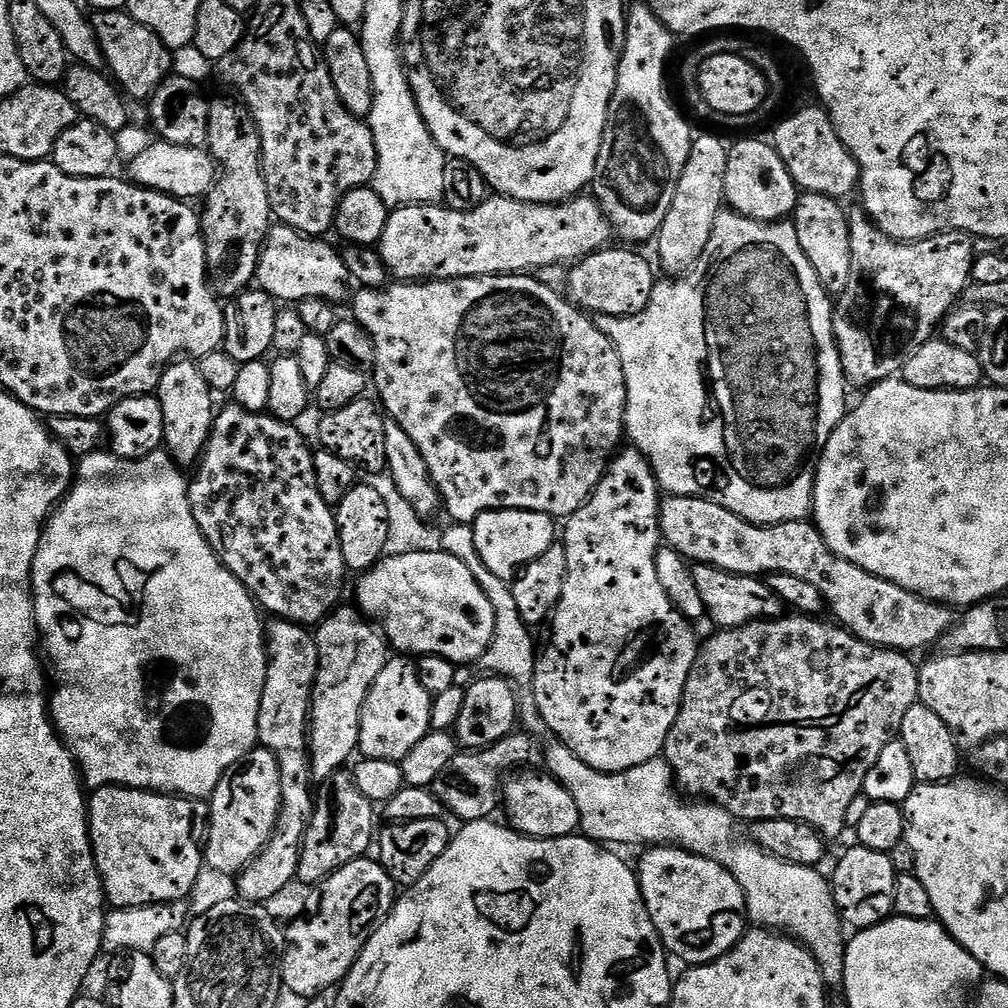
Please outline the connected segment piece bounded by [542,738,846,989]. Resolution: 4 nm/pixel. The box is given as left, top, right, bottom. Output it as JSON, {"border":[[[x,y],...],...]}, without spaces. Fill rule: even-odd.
{"border":[[[552,738],[549,739],[549,744],[543,745],[542,748],[542,760],[543,763],[548,763],[547,771],[557,780],[560,785],[562,785],[566,791],[570,794],[570,798],[574,798],[574,806],[578,806],[578,814],[580,815],[580,826],[579,831],[583,835],[587,836],[588,839],[597,841],[605,846],[616,846],[612,844],[644,844],[643,846],[675,846],[684,849],[685,852],[692,852],[695,856],[705,856],[708,860],[716,860],[722,865],[724,869],[730,874],[734,874],[734,878],[738,882],[738,886],[742,886],[744,891],[744,897],[746,898],[746,906],[748,907],[748,918],[753,925],[759,926],[761,928],[766,928],[769,930],[775,930],[781,934],[787,934],[792,937],[793,940],[800,941],[804,947],[809,948],[814,954],[814,958],[820,963],[820,969],[824,975],[825,985],[829,989],[836,988],[839,989],[844,983],[844,950],[846,947],[846,925],[843,920],[840,919],[840,911],[838,906],[834,902],[832,897],[832,885],[830,883],[829,877],[824,876],[820,873],[820,870],[816,868],[807,868],[806,866],[798,866],[797,864],[791,864],[785,860],[778,859],[777,856],[770,855],[769,852],[763,852],[756,845],[756,841],[751,838],[742,837],[736,833],[736,827],[738,827],[738,821],[736,817],[729,814],[725,808],[720,808],[716,804],[710,804],[707,802],[693,802],[691,799],[685,798],[678,791],[673,778],[672,778],[672,768],[668,764],[668,761],[663,758],[657,758],[651,760],[650,762],[642,762],[642,766],[634,766],[630,770],[625,772],[599,772],[594,770],[590,766],[586,766],[586,762],[579,760],[574,753],[572,753],[568,747],[562,743],[561,740]]]}

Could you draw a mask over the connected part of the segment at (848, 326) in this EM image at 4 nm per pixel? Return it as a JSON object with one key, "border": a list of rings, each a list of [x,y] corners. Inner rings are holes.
{"border":[[[863,210],[854,211],[848,217],[848,225],[850,226],[850,250],[852,251],[852,281],[849,282],[847,290],[839,293],[838,299],[834,304],[834,315],[832,325],[836,331],[836,345],[840,350],[840,361],[844,367],[844,374],[848,377],[853,385],[864,384],[863,386],[871,386],[880,384],[883,380],[891,380],[903,369],[904,361],[908,359],[909,351],[918,346],[922,346],[927,340],[933,339],[932,332],[941,327],[942,321],[949,312],[952,311],[954,305],[963,297],[964,292],[968,289],[972,280],[972,264],[978,255],[978,249],[975,248],[973,237],[966,232],[940,232],[936,236],[928,236],[924,240],[915,242],[901,242],[899,240],[891,240],[869,217],[868,213]]]}

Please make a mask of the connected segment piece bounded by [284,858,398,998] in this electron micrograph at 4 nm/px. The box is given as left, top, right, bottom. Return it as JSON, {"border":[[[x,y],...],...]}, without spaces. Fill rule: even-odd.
{"border":[[[372,858],[342,866],[323,881],[320,890],[316,917],[309,924],[300,922],[292,928],[284,954],[284,988],[303,998],[319,997],[327,988],[335,989],[348,977],[358,954],[362,954],[368,939],[391,914],[398,896],[397,885],[388,877],[388,871]]]}

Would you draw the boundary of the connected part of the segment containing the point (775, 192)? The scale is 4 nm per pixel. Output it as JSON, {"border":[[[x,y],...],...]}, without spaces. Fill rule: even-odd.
{"border":[[[740,140],[728,149],[724,198],[731,211],[751,220],[784,222],[796,211],[798,189],[790,170],[782,162],[771,143],[760,140]]]}

